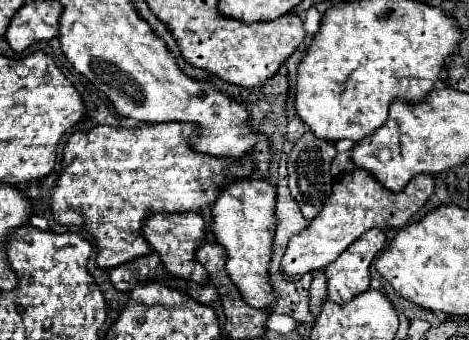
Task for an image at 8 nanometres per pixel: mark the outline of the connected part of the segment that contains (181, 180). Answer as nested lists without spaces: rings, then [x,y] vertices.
[[[157,123],[135,129],[99,125],[67,139],[63,173],[51,189],[49,207],[55,223],[85,227],[95,237],[99,269],[113,269],[149,253],[141,233],[147,215],[211,207],[225,181],[253,175],[249,159],[239,163],[195,153],[189,145],[191,133],[195,133],[191,123]]]

